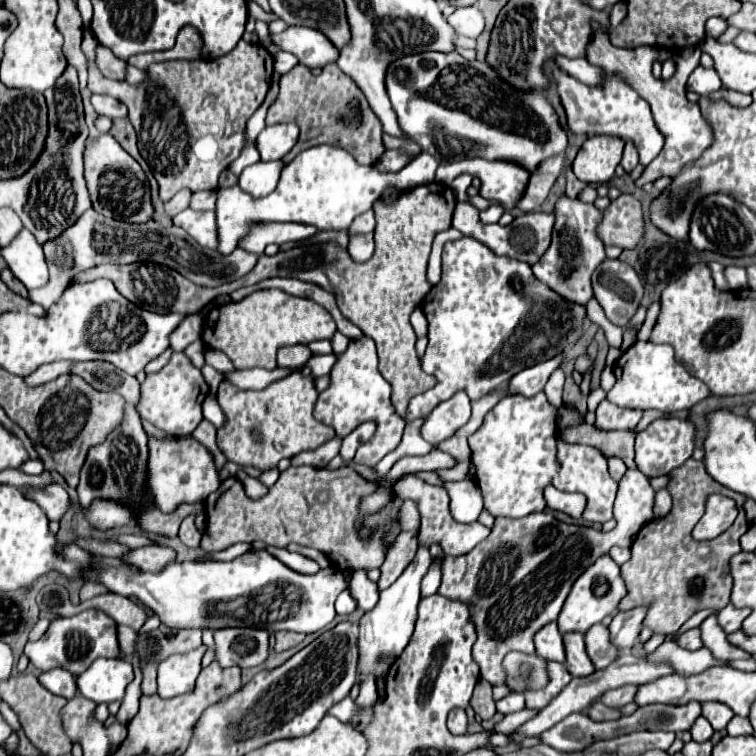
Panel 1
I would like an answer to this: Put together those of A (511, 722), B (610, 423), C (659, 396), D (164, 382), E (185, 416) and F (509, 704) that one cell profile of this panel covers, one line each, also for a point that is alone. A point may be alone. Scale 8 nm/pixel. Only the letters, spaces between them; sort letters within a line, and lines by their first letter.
A
B
C
D E
F

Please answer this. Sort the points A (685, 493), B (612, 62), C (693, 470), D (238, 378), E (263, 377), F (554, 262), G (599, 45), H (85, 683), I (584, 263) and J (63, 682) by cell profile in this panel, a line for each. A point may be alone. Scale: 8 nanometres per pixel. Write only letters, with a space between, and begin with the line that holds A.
A C
B G
D E
F I
H
J

